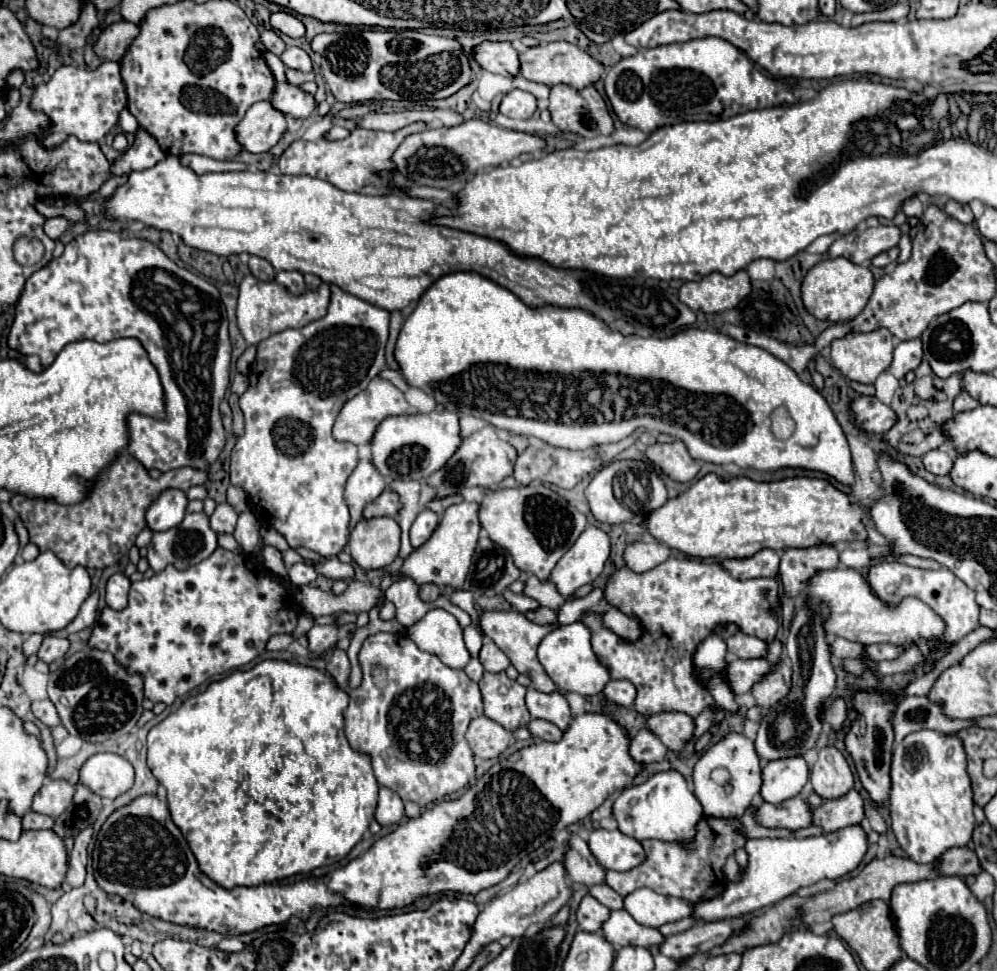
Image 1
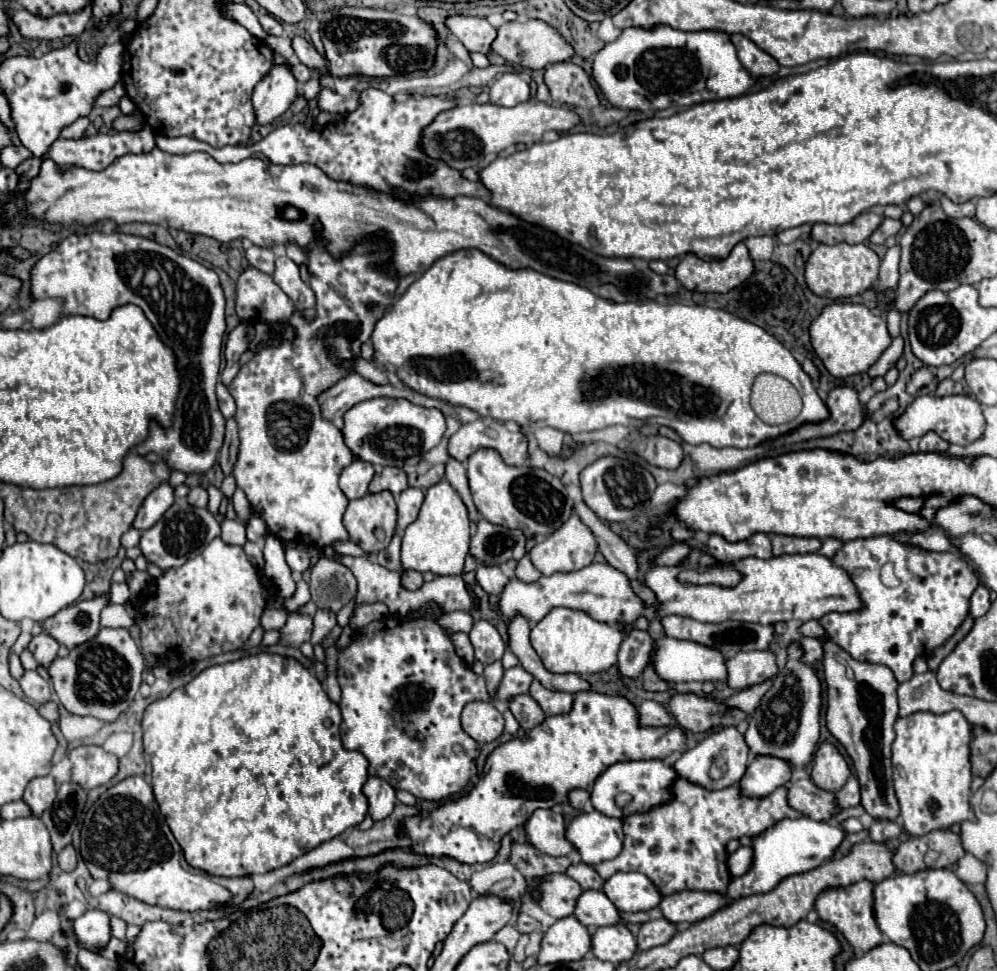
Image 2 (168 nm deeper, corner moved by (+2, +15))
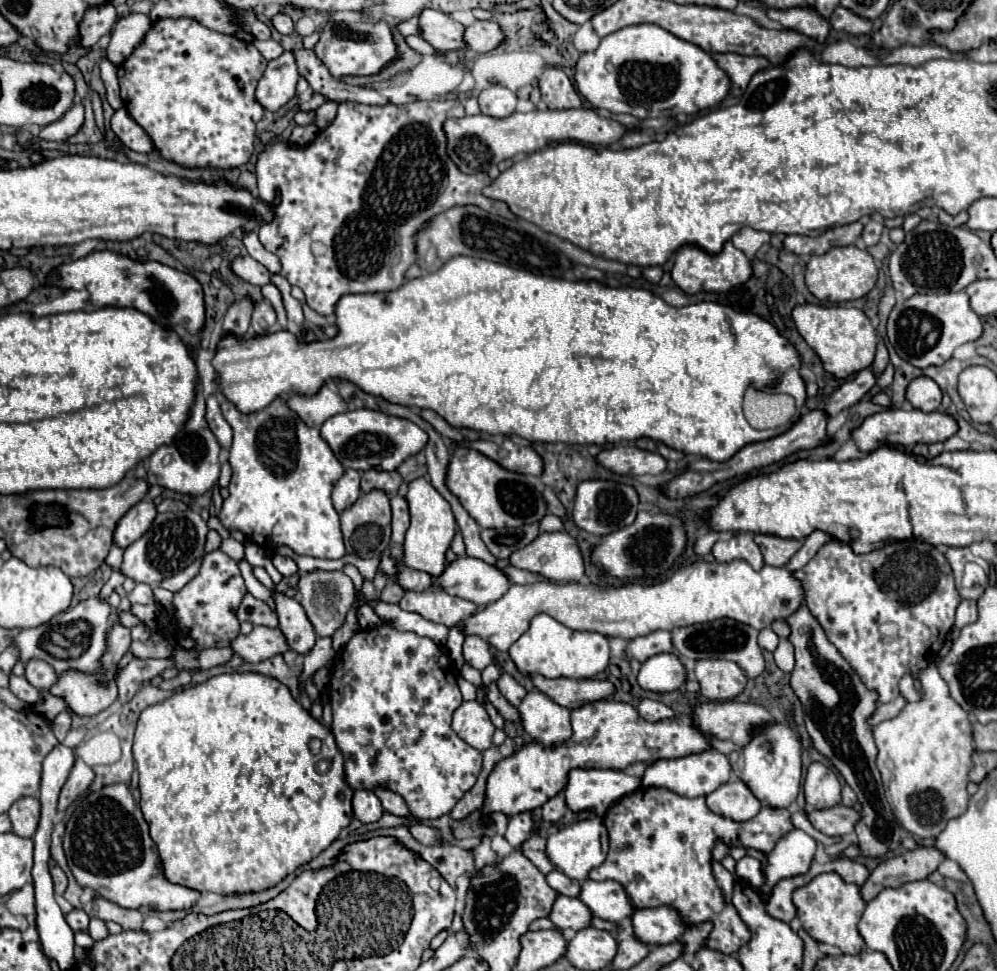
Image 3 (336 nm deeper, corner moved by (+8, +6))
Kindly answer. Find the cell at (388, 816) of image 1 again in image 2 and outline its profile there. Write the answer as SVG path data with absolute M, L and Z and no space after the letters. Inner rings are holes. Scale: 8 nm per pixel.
M371 776L365 782L363 792L369 800L369 814L373 820L383 820L393 812L397 796L395 796L395 788L387 780Z

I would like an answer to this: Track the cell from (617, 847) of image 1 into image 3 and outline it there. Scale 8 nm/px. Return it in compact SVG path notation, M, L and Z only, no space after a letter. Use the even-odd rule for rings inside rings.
M593 817L593 819L585 819L585 821L575 821L555 833L551 833L547 837L547 847L545 847L545 853L549 857L549 861L559 869L563 871L567 877L575 879L575 881L585 881L589 871L593 867L599 867L603 861L605 861L605 825L599 817Z

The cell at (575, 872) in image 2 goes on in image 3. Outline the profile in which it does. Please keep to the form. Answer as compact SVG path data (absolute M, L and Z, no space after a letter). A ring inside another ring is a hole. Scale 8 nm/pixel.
M553 869L547 875L547 883L551 885L551 889L555 889L559 895L567 895L567 897L577 897L579 895L579 883L569 879L567 875L563 875L561 871Z

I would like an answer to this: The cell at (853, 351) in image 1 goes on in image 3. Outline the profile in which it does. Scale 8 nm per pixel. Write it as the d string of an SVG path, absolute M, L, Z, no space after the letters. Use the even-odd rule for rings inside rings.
M803 303L793 309L793 321L801 337L809 343L811 349L821 357L825 371L835 377L849 377L873 363L877 333L869 317L855 307L823 307L813 303Z

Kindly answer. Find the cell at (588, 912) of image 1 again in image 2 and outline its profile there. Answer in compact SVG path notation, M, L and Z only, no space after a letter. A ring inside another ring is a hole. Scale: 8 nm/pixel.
M551 874L541 882L539 906L555 918L565 918L575 912L577 896L581 896L581 892L583 888L567 874Z

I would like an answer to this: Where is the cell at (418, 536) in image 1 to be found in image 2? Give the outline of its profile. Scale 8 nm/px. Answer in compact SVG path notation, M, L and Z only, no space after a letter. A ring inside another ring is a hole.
M407 488L399 494L399 500L397 500L399 520L397 520L397 524L401 530L405 530L409 524L413 524L413 520L417 520L423 500L425 500L425 494L419 488Z

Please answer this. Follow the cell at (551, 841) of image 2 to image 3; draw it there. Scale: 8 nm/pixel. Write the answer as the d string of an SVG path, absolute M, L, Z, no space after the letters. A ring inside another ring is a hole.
M517 813L509 817L507 823L507 831L505 831L505 839L513 845L513 847L521 847L525 839L529 839L533 835L533 819L531 813Z

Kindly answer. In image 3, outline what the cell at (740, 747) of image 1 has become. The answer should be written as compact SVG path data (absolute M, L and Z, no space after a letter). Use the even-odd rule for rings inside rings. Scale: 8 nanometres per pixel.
M709 749L703 753L679 757L679 759L659 759L659 761L649 763L643 771L641 787L665 787L683 797L705 797L717 787L721 787L723 783L727 783L729 775L731 775L729 759L723 753Z

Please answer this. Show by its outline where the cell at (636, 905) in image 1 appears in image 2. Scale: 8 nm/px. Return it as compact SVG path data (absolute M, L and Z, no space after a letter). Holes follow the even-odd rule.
M617 872L605 882L603 892L623 912L651 910L661 904L661 892L657 892L657 886L647 876L641 876L641 872Z

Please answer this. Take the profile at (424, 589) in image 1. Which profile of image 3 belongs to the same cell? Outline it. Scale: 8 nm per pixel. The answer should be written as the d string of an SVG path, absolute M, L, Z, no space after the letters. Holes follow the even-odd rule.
M387 583L385 589L383 589L381 595L379 595L379 601L383 601L383 603L399 603L399 599L403 597L403 593L405 593L405 591L403 591L399 585Z

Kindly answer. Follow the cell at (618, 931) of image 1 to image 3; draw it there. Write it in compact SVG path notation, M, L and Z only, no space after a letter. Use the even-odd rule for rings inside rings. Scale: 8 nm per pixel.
M559 895L555 899L555 905L551 907L549 919L563 931L563 929L585 929L591 923L591 911L577 899L577 897L563 897Z

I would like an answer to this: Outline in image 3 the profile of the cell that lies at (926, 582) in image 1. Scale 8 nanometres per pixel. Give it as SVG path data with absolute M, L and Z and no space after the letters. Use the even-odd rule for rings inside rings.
M831 537L803 569L793 571L793 577L803 585L805 603L819 619L829 641L839 649L845 661L851 663L867 689L879 695L877 703L893 701L899 695L901 677L915 675L931 663L931 659L943 647L945 637L955 621L955 609L961 603L961 597L955 589L953 571L945 555L925 541L897 541L871 553L855 555L849 543L841 543ZM881 623L889 623L889 627L891 623L897 625L895 633L891 637L881 635Z

